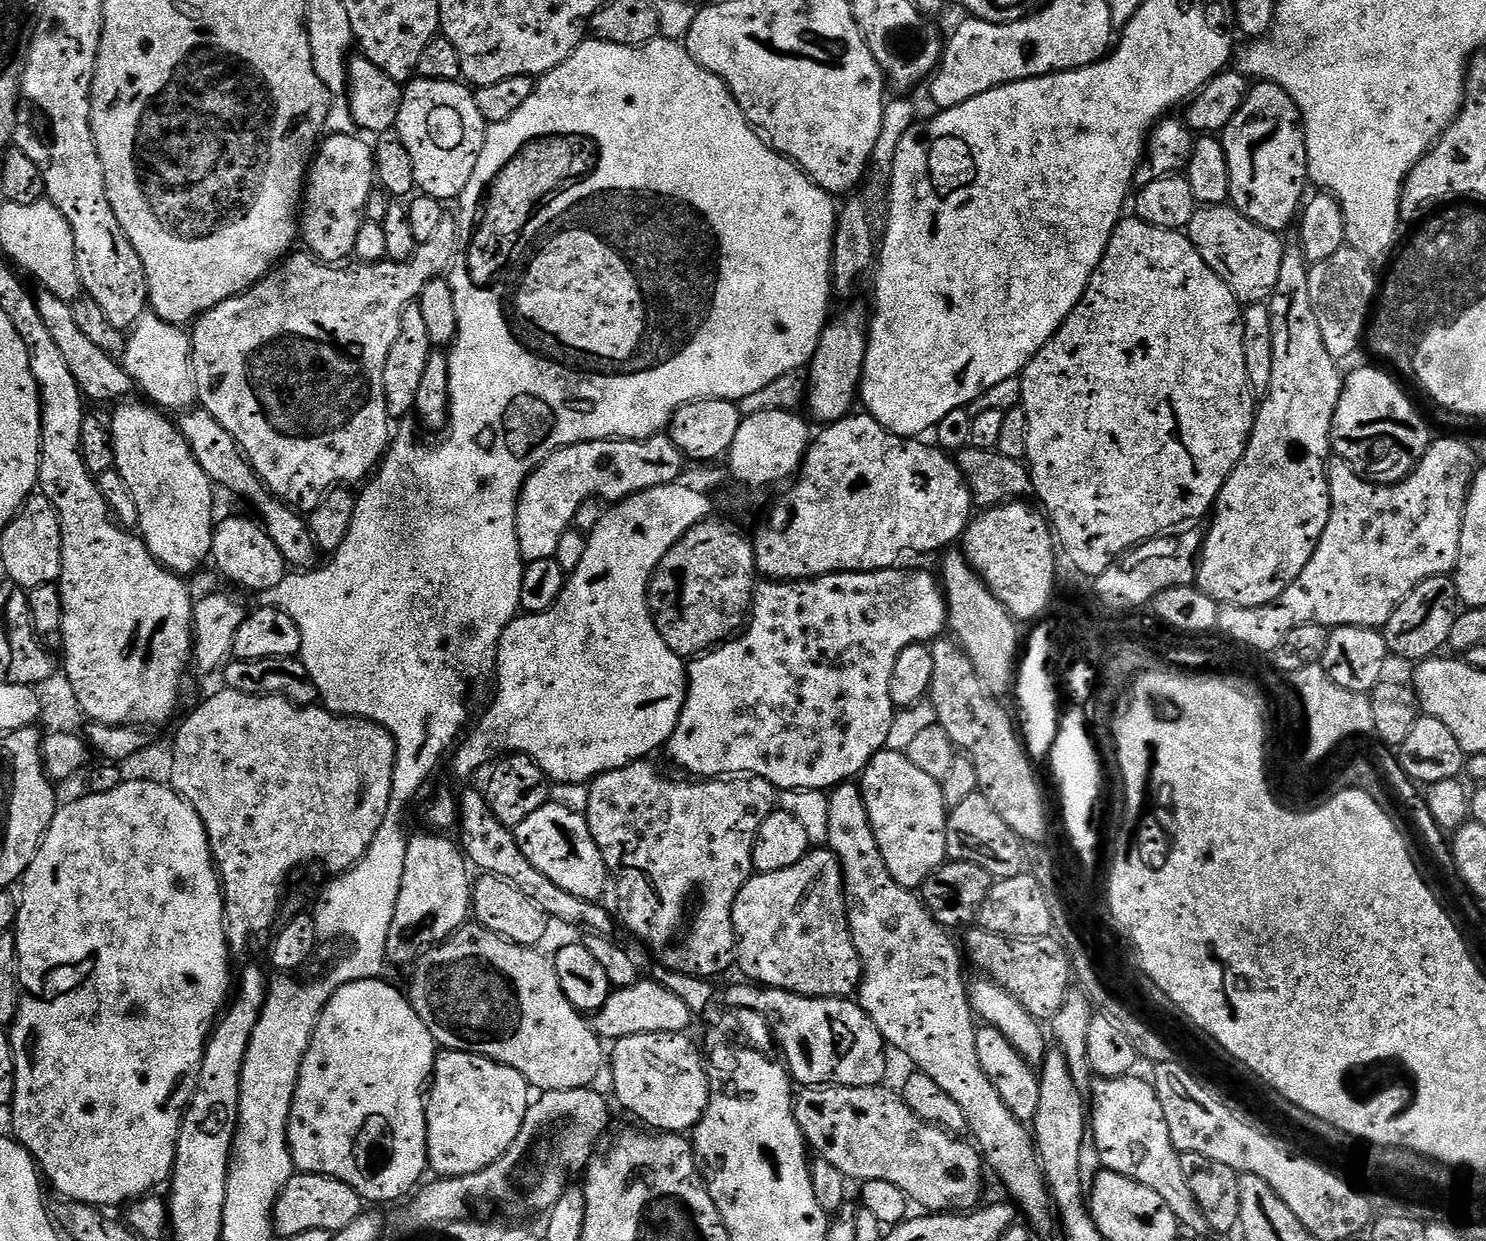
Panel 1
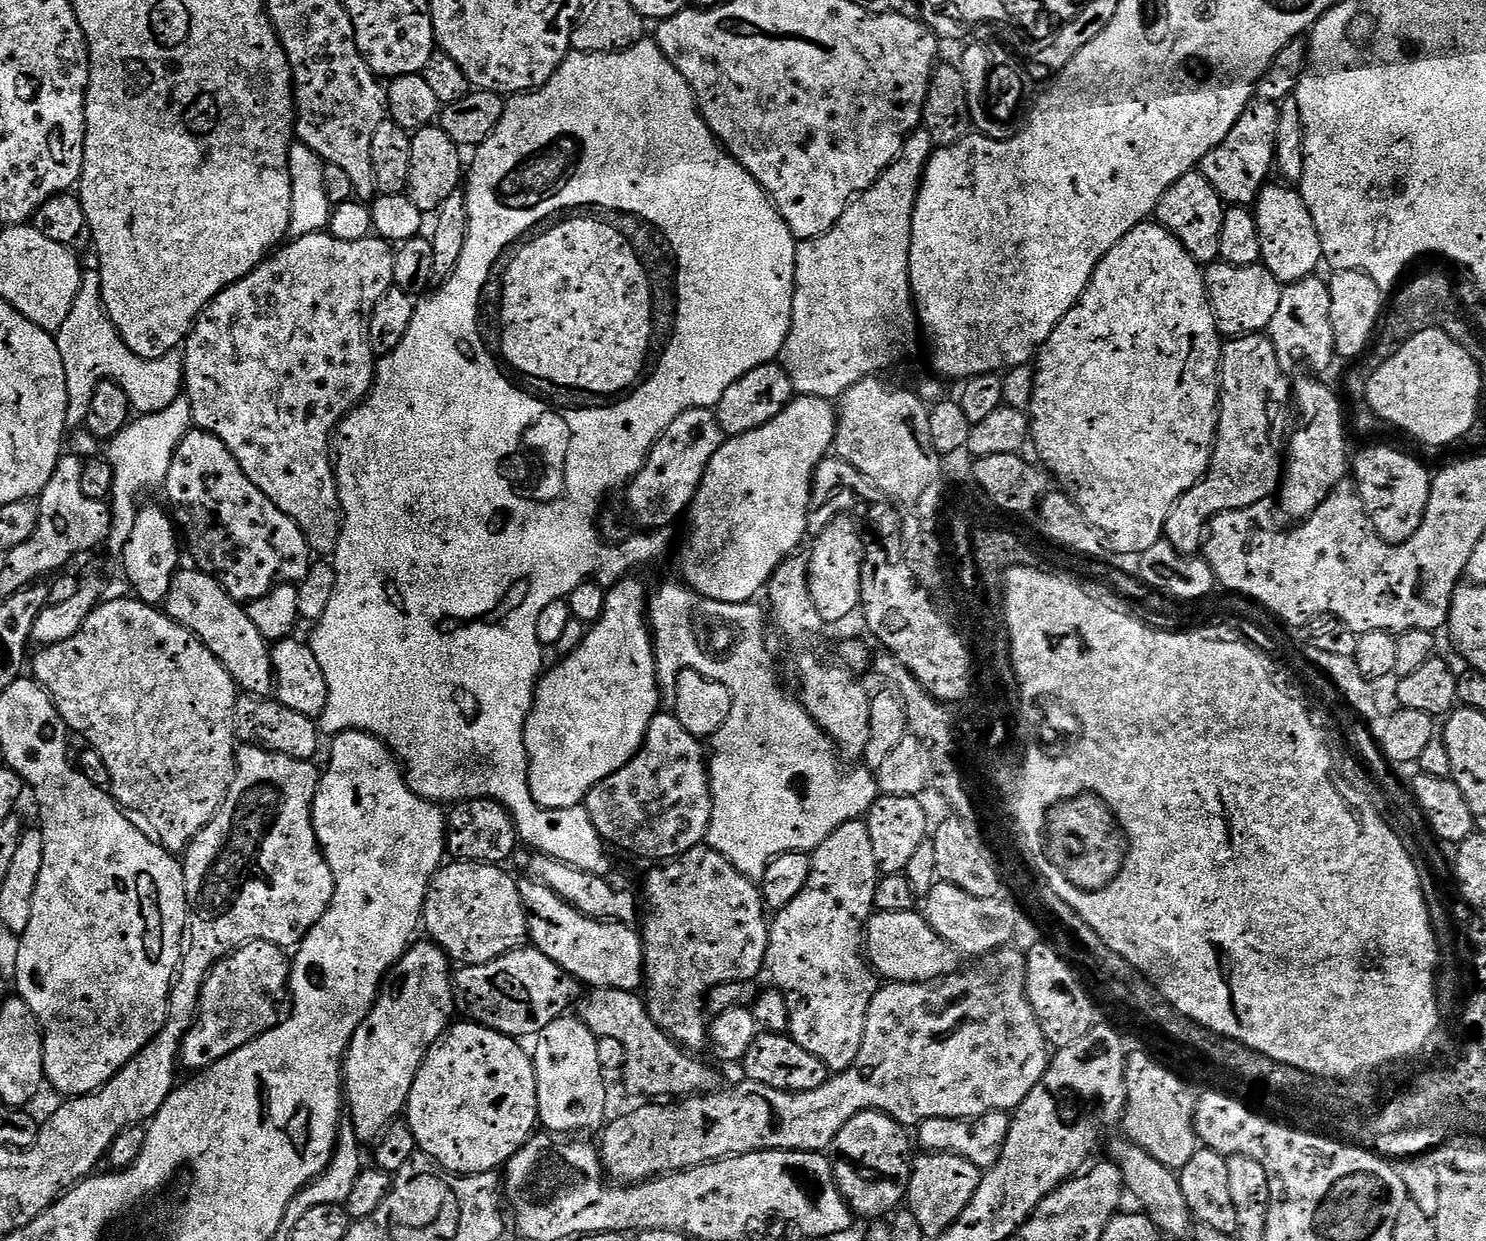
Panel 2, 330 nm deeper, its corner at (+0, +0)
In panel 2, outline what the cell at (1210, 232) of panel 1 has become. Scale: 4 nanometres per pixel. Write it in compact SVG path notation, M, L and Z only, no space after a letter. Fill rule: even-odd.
M1220 262L1207 273L1206 287L1208 301L1212 303L1213 309L1220 315L1218 327L1225 337L1235 338L1260 334L1276 320L1282 285L1274 278L1274 274L1263 272L1256 266L1239 268L1233 264ZM1263 280L1264 292L1260 289L1260 283ZM1263 304L1264 316L1255 316L1256 308L1262 307Z

